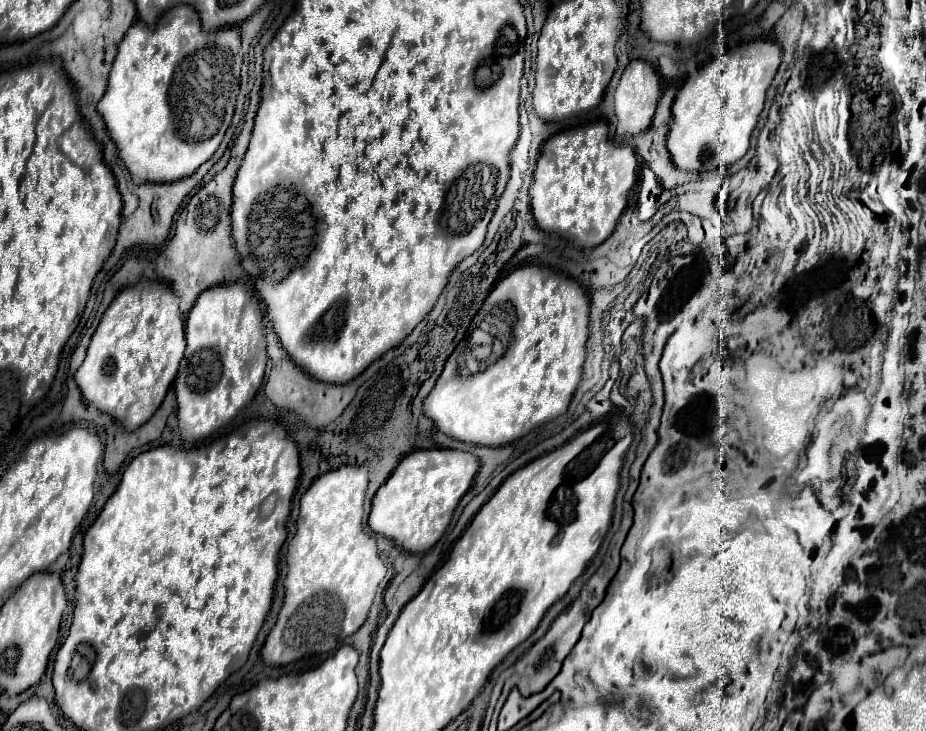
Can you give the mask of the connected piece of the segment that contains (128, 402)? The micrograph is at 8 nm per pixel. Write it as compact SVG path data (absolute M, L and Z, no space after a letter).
M141 279L139 283L119 291L113 303L103 313L101 323L91 337L87 357L79 371L75 373L75 381L89 405L121 421L121 425L127 431L133 431L141 427L159 409L169 385L177 375L183 351L185 351L185 323L179 311L177 295L173 295L173 289L167 283L161 281L153 283Z

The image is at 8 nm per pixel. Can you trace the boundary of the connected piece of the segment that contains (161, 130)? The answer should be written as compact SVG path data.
M177 5L169 9L155 23L155 27L141 21L129 27L119 45L113 69L109 73L107 91L97 109L103 115L111 139L117 143L119 157L129 167L135 183L171 183L189 177L199 169L199 165L213 157L231 125L235 111L241 71L239 51L241 33L237 27L203 31L199 15L191 5Z

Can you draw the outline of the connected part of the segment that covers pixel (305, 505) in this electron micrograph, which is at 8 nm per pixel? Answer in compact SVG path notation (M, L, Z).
M367 465L339 467L315 479L315 483L301 497L301 513L297 519L297 533L289 543L287 551L287 579L285 579L285 601L279 611L277 623L271 629L261 657L267 665L287 665L307 653L327 653L337 649L343 639L353 635L367 619L375 591L383 581L387 569L379 557L377 543L373 537L363 533L363 499L369 485Z

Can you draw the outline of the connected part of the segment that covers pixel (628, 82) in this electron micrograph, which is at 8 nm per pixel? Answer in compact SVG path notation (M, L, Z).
M643 59L631 61L615 89L615 115L619 119L617 137L637 135L637 133L645 131L645 127L649 127L649 123L653 121L653 113L657 109L659 97L661 97L661 81L659 81L655 67Z

